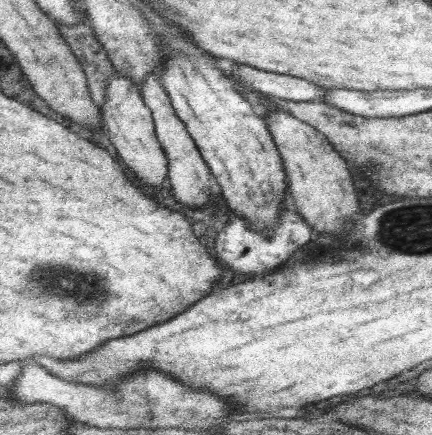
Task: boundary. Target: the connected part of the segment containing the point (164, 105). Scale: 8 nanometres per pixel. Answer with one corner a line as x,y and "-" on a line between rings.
151,72
146,77
141,94
146,106
151,110
153,116
154,130
159,143
162,145
168,161
167,177
169,178
170,186
174,198
178,202
182,202
184,206
192,208
202,208
208,202
210,196
210,170
209,166
204,162
194,139
186,130
186,126
178,116
171,105
168,93
162,86
159,74

